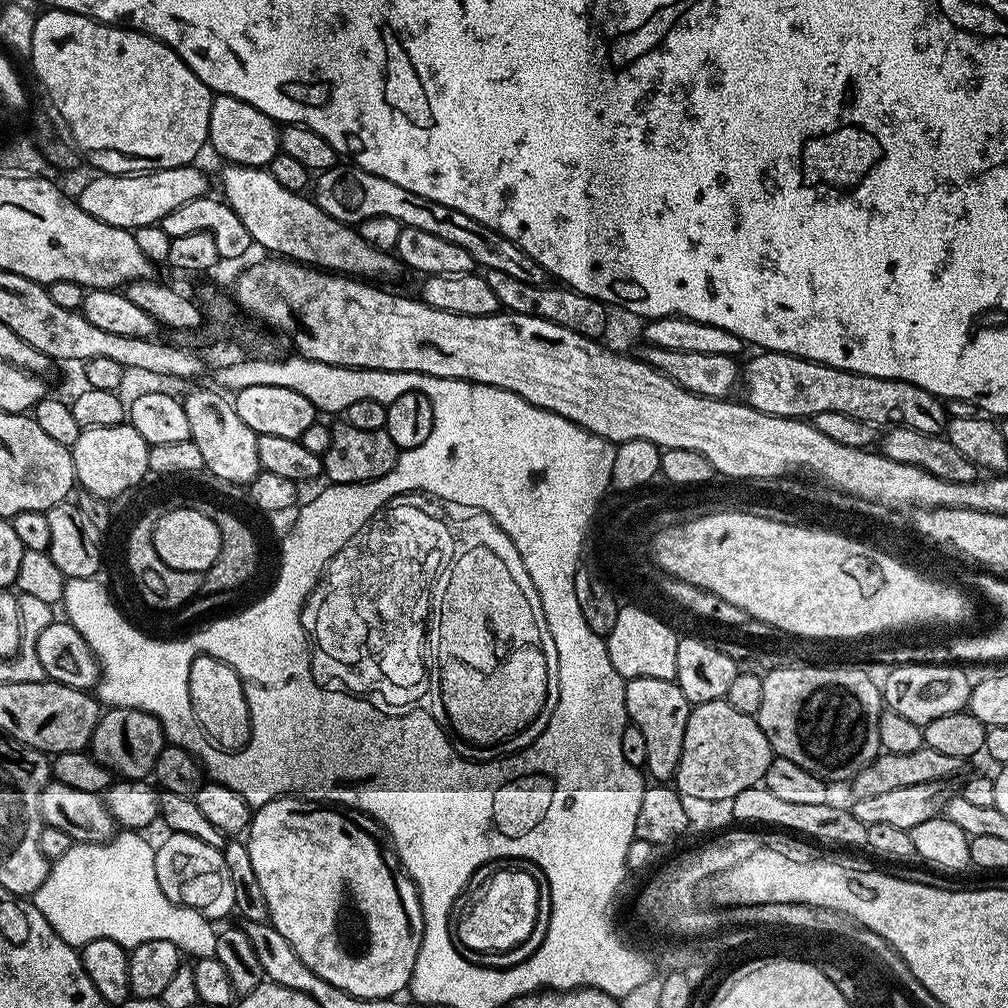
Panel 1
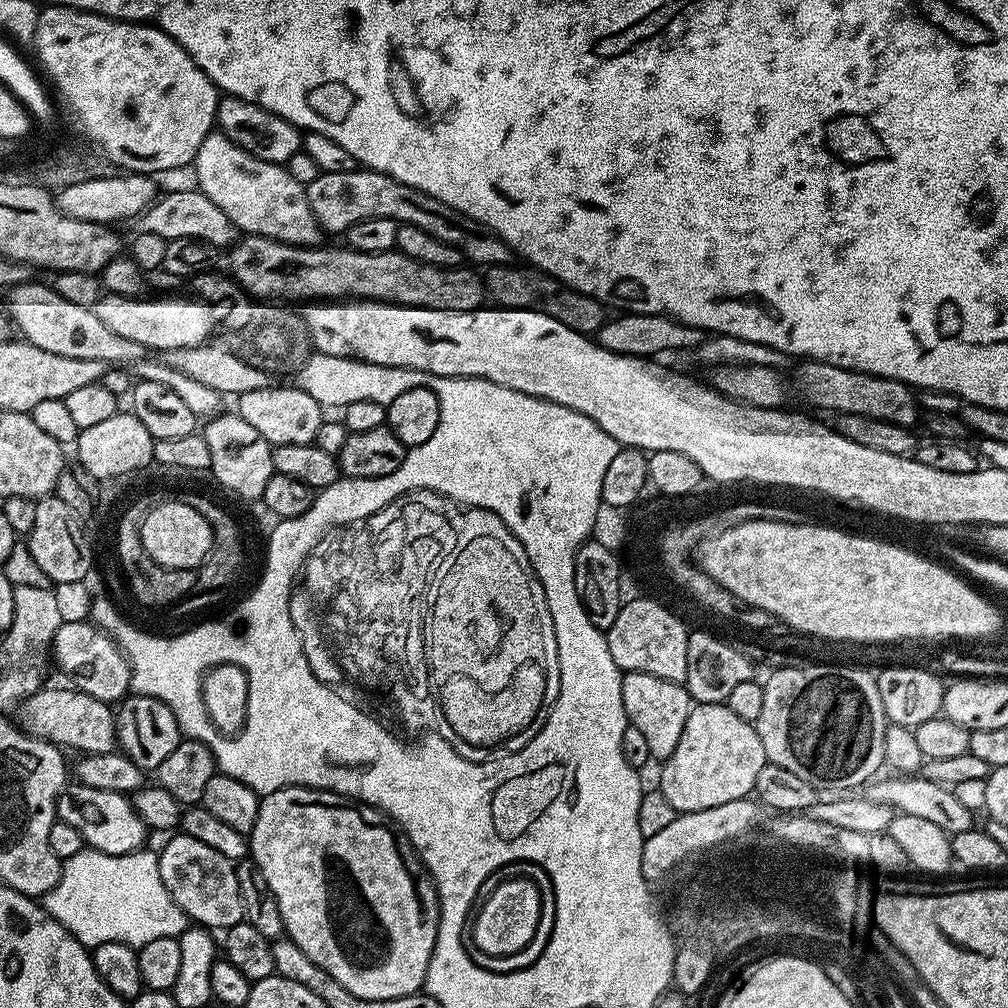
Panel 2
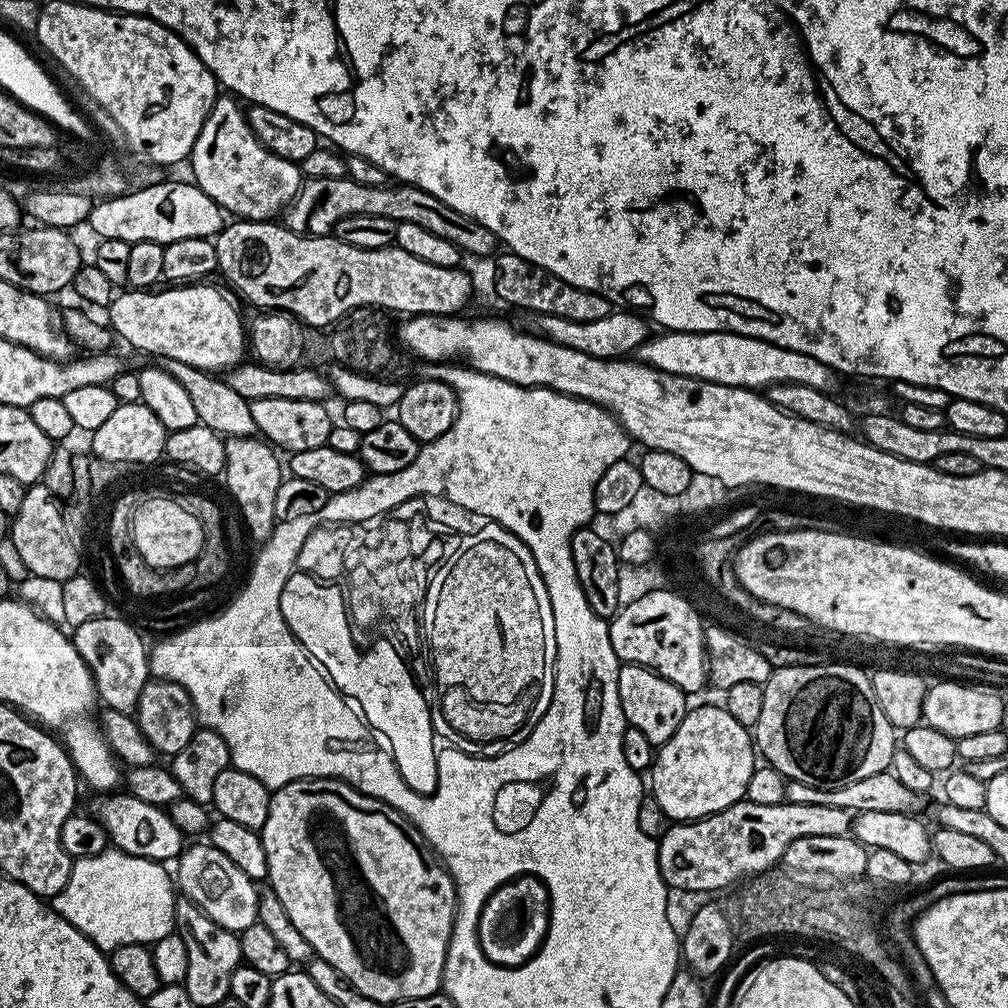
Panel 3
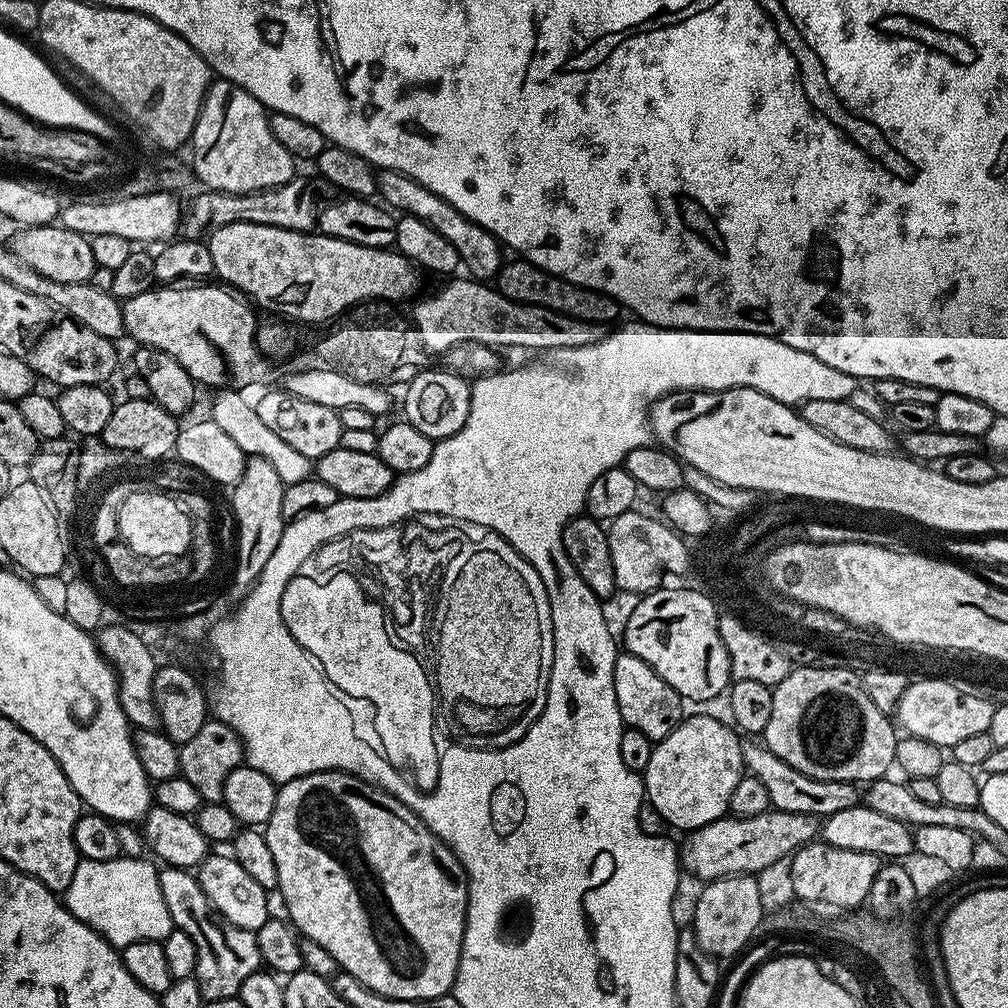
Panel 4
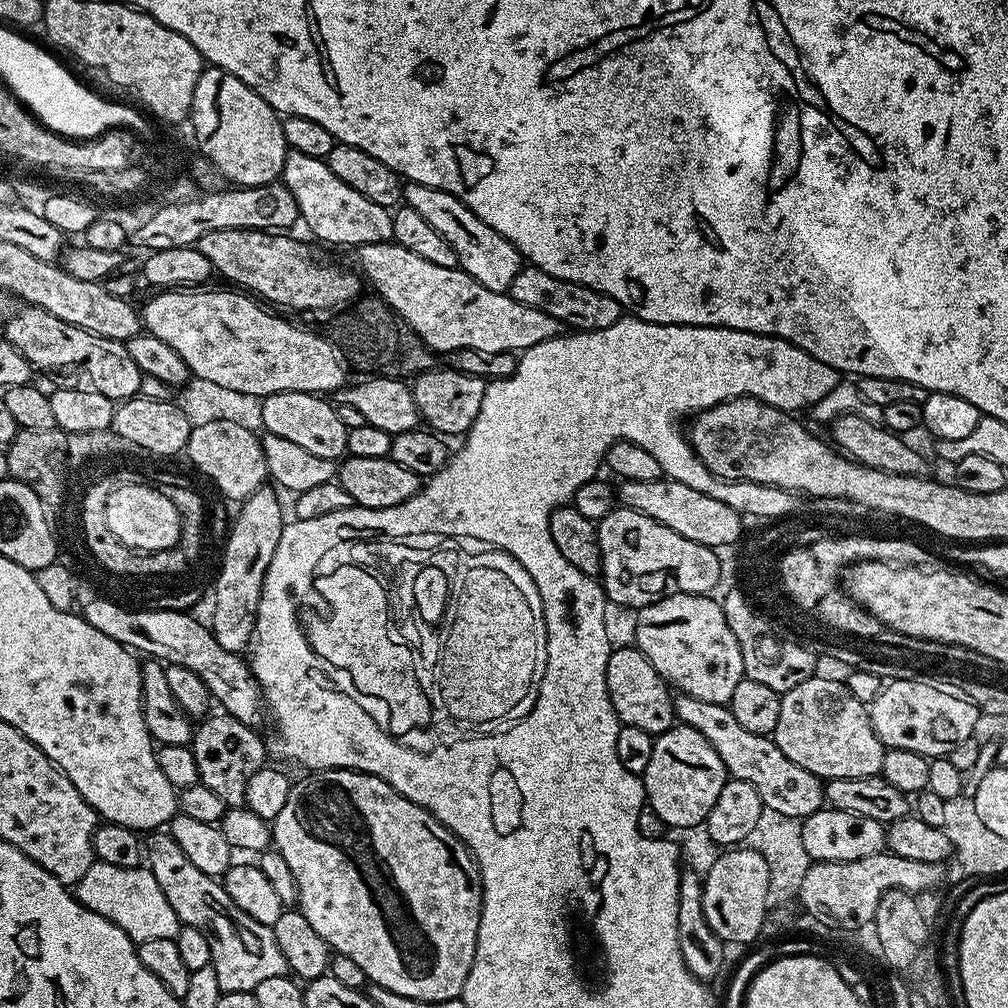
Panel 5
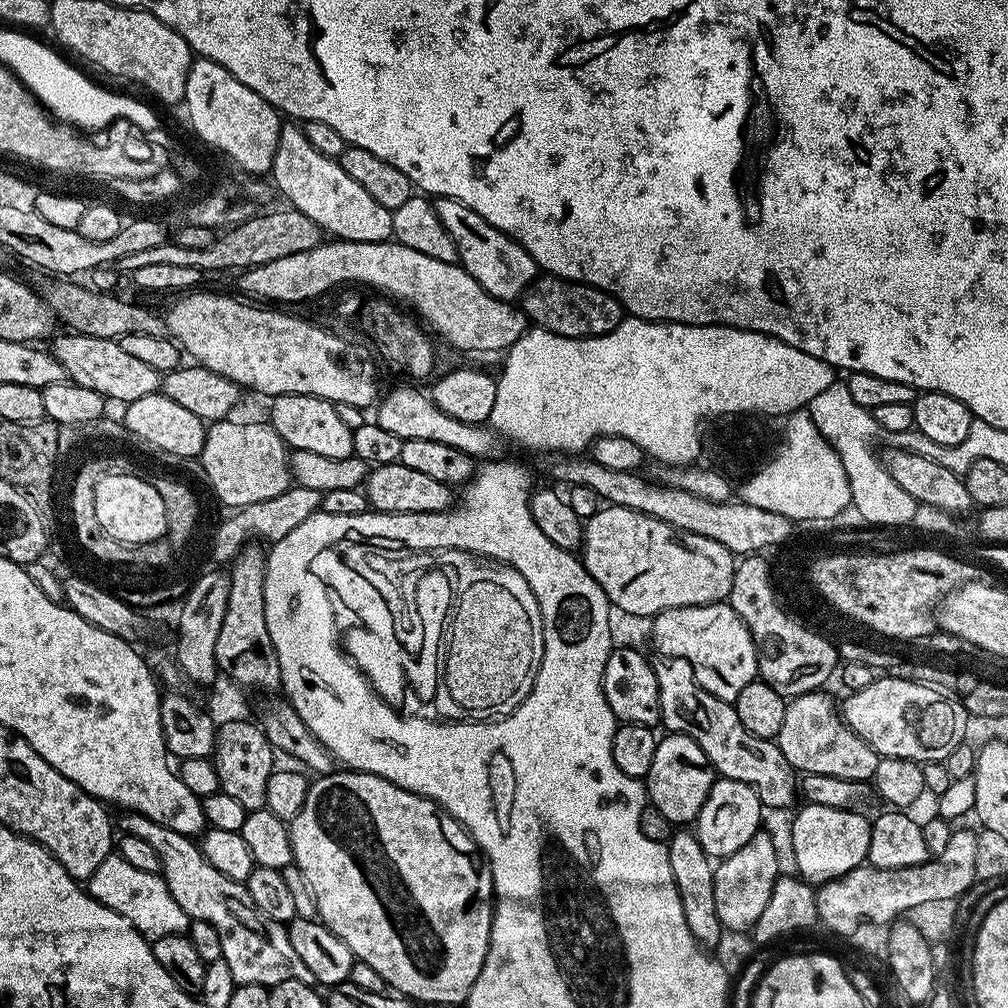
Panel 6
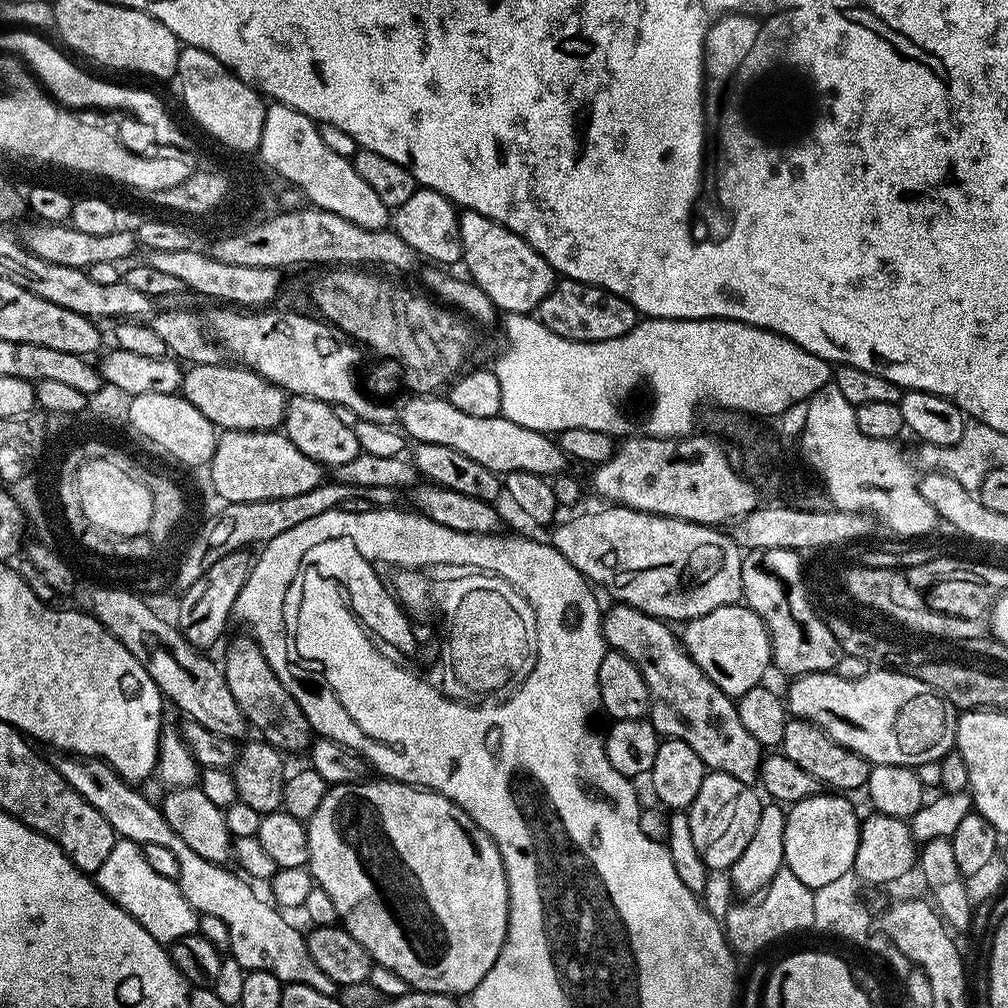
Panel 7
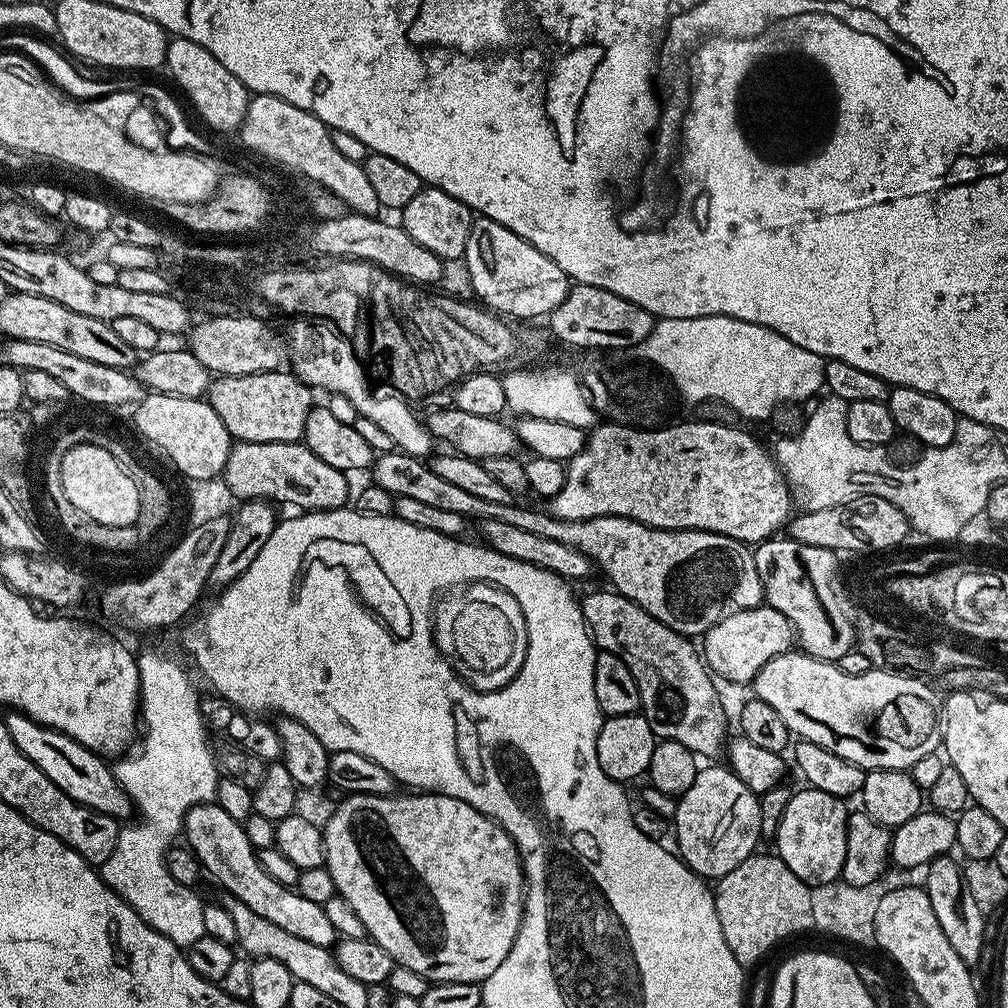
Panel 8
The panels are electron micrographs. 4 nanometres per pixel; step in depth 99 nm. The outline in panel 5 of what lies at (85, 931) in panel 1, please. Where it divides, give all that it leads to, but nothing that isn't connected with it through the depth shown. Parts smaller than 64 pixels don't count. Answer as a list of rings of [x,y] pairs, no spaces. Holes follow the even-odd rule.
[[[93,862],[74,886],[74,895],[82,906],[114,922],[114,926],[122,929],[137,945],[150,942],[150,938],[175,940],[182,927],[178,914],[174,914],[170,902],[166,902],[166,894],[162,894],[162,886],[158,886],[154,874],[144,866],[123,868]]]

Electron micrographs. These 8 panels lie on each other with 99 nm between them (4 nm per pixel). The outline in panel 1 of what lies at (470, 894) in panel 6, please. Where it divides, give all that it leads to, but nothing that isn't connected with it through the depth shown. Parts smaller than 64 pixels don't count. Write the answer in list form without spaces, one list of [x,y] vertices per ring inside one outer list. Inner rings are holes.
[[[296,794],[281,795],[251,813],[246,843],[250,850],[250,862],[254,865],[254,874],[258,878],[258,886],[262,886],[262,894],[266,894],[268,920],[276,927],[278,934],[282,934],[282,938],[286,938],[286,942],[294,946],[294,954],[298,954],[298,958],[302,958],[302,962],[306,962],[306,966],[310,966],[310,970],[318,974],[318,978],[326,978],[330,986],[338,986],[338,990],[346,990],[346,994],[354,994],[358,998],[399,997],[407,989],[414,974],[414,962],[418,962],[420,939],[424,933],[420,890],[409,878],[408,871],[401,866],[388,833],[373,816],[367,816],[353,808],[341,808],[337,803],[321,803]]]

